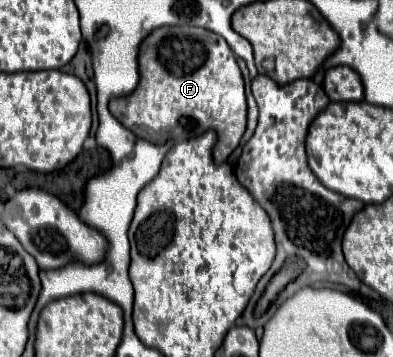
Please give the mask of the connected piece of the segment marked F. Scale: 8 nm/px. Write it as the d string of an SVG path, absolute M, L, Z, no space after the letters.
M162 26L162 28L156 28L142 44L140 44L140 56L138 56L138 62L140 62L140 84L138 88L128 94L128 96L120 96L120 98L112 98L110 100L110 112L114 114L114 118L118 122L122 122L128 130L132 130L136 136L144 138L144 140L150 140L154 144L164 144L166 140L174 138L174 136L180 136L180 138L196 138L200 134L204 134L206 130L216 130L218 132L218 142L214 146L214 160L216 164L222 164L230 154L232 150L240 144L240 138L246 130L246 96L244 96L244 80L242 80L242 72L238 68L238 62L236 62L236 56L234 52L228 48L228 44L224 40L218 42L218 38L214 36L214 32L210 30L204 30L204 28L196 28L196 26Z

